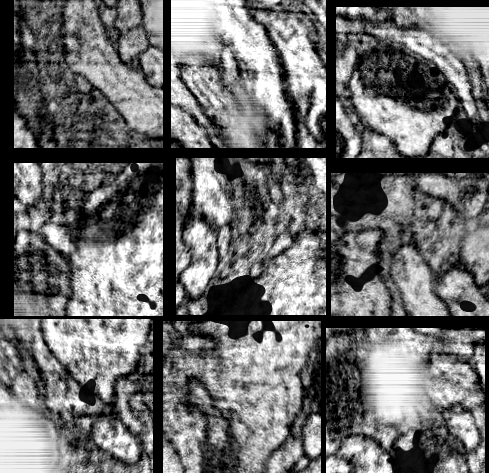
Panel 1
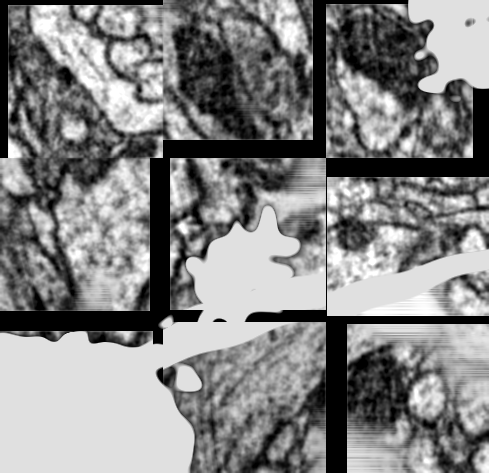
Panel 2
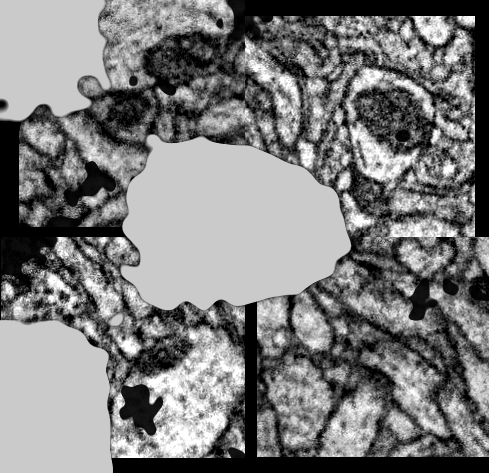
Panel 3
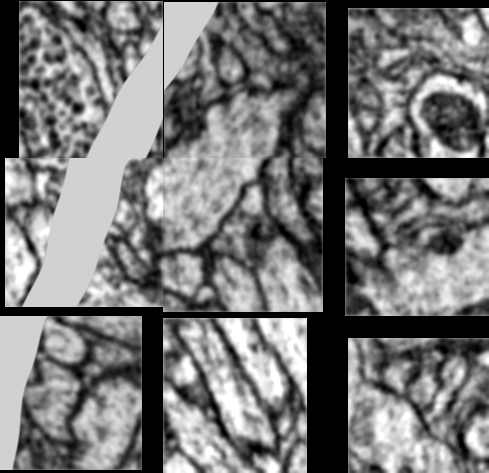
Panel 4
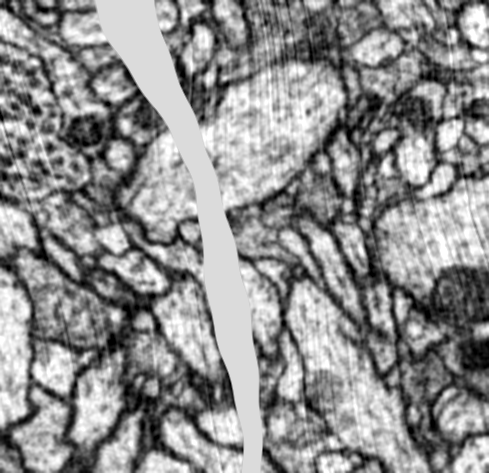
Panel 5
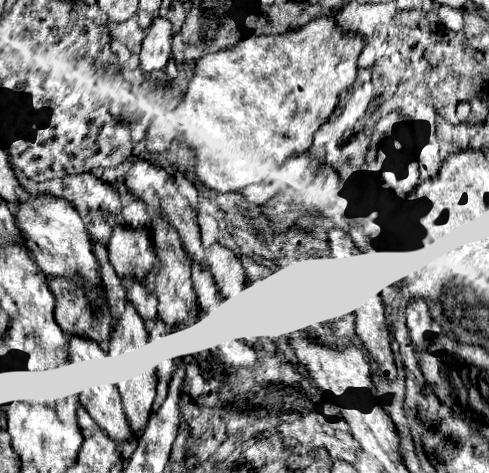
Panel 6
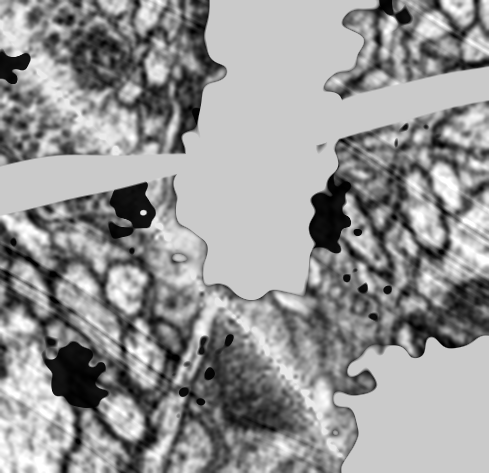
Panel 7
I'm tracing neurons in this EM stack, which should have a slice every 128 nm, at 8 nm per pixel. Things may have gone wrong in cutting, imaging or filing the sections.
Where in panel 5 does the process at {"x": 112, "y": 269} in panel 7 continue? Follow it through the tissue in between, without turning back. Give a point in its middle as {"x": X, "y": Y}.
{"x": 138, "y": 270}

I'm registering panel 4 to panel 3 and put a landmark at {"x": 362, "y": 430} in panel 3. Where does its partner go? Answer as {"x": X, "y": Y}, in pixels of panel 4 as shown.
{"x": 113, "y": 437}

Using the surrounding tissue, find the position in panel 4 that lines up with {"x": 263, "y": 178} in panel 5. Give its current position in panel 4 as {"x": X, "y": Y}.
{"x": 244, "y": 169}

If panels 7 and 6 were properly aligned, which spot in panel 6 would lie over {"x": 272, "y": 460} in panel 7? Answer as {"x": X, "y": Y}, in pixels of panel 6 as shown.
{"x": 274, "y": 447}

